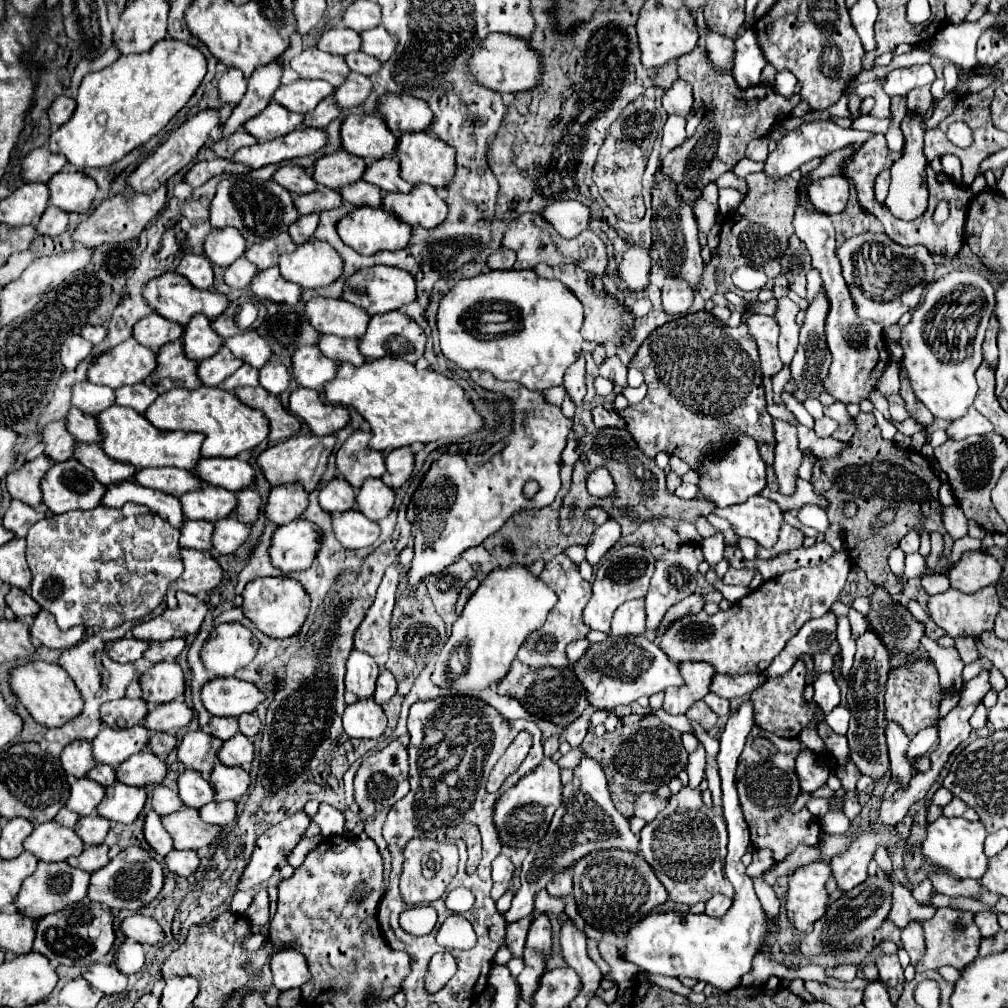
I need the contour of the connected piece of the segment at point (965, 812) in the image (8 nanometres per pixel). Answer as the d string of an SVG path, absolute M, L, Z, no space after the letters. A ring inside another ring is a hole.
M953 798L943 808L943 816L961 816L961 818L967 818L967 820L979 820L979 814L959 798Z

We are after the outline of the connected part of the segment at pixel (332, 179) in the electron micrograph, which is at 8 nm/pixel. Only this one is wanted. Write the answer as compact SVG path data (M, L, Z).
M339 150L315 162L313 178L317 180L317 184L323 184L331 190L341 190L347 184L359 182L365 174L365 168L367 164L363 158Z

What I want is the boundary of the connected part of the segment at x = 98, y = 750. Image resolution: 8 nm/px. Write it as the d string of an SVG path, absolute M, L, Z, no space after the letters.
M103 726L99 736L91 742L93 744L93 758L101 764L119 766L129 756L143 752L149 746L151 732L143 726L133 726L127 730L113 730Z

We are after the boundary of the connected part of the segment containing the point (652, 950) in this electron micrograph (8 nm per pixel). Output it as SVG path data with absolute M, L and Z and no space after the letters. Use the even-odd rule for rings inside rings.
M743 702L739 710L729 716L729 722L719 740L721 748L717 756L721 788L723 788L723 818L727 822L727 832L729 832L725 874L735 884L733 906L721 918L707 916L705 912L703 914L659 912L641 920L627 934L627 948L623 950L623 958L637 964L639 970L643 972L663 974L663 976L689 976L699 982L707 982L723 992L729 992L741 984L741 978L747 972L751 972L753 956L759 950L763 950L763 942L767 942L769 936L779 934L779 926L775 918L771 918L761 908L759 898L755 896L755 890L753 890L753 882L745 874L745 866L741 864L741 856L749 846L749 832L747 832L743 814L739 814L739 798L735 792L735 766L753 726L755 722L753 722L751 702Z

